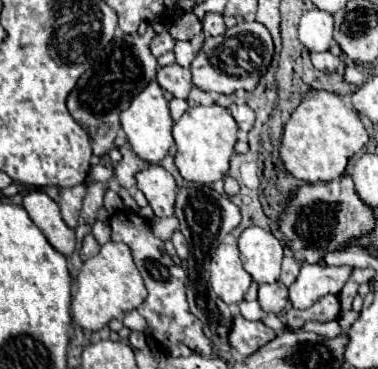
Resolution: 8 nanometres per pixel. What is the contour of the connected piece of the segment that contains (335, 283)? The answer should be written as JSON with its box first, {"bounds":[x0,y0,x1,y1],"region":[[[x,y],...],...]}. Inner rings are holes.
{"bounds":[289,264,351,308],"region":[[[303,264],[297,280],[289,286],[289,300],[295,308],[309,308],[327,294],[339,296],[351,272],[351,266]]]}

